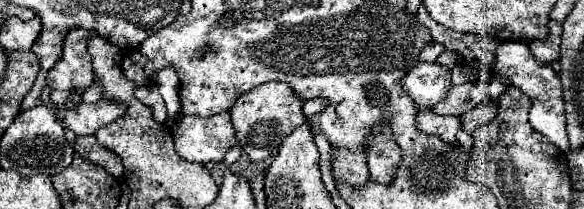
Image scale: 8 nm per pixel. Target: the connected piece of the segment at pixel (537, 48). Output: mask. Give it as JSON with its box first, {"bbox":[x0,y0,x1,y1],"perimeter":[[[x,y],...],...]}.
{"bbox":[527,20,562,66],"perimeter":[[[551,20],[549,22],[549,36],[547,40],[531,40],[527,46],[533,54],[533,58],[543,64],[543,66],[549,66],[553,64],[557,58],[559,58],[559,42],[561,42],[562,36],[562,22]]]}

